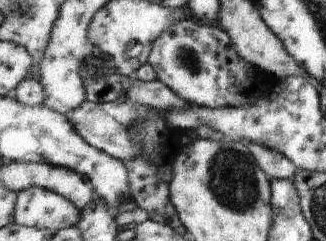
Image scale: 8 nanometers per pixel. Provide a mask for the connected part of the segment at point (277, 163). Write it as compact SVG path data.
M245 141L249 150L254 153L254 158L265 170L265 174L271 180L293 180L297 173L297 166L286 155L280 154L276 150L262 146L262 144Z

